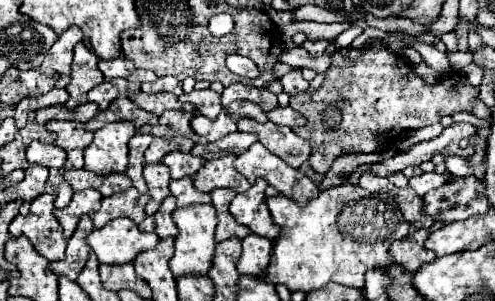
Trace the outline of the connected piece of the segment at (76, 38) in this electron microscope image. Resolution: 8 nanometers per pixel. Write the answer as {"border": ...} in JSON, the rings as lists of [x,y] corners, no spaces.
{"border":[[[70,26],[66,32],[60,34],[60,38],[54,42],[54,46],[46,52],[46,58],[40,66],[40,70],[46,76],[54,74],[70,74],[72,64],[72,50],[82,40],[82,30],[78,26]]]}

